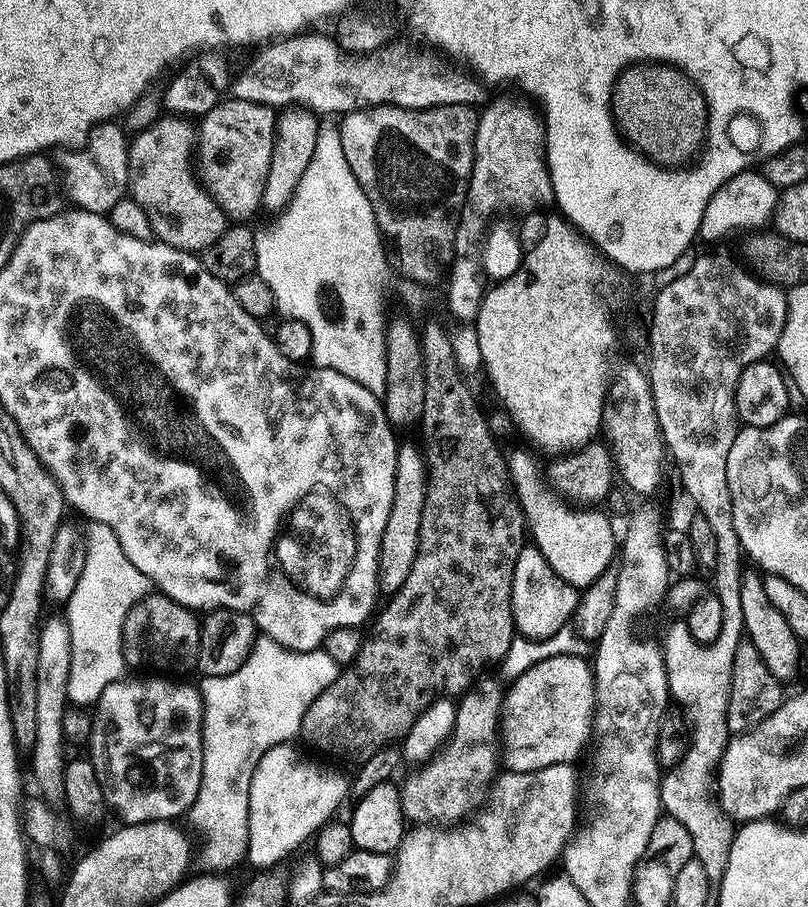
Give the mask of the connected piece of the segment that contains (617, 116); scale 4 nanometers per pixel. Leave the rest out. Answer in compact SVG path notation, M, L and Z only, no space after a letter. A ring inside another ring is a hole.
M659 62L634 64L616 79L614 95L618 99L612 117L620 133L632 144L643 139L644 152L655 164L684 166L701 151L708 130L708 107L698 86L685 72ZM636 100L644 100L644 133L640 133L640 104Z

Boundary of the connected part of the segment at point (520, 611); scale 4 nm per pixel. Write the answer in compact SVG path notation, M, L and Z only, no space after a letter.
M535 546L521 550L512 575L512 622L519 635L521 632L532 640L544 640L554 635L564 623L568 624L573 619L577 599L577 589L554 574L550 562L542 558Z

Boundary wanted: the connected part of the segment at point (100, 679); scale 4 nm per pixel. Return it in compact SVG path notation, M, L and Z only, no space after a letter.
M89 523L88 529L83 529L82 539L84 542L84 565L82 566L82 578L78 578L78 586L74 586L74 594L70 594L66 605L66 619L68 621L68 629L70 630L70 646L72 647L72 657L70 658L70 678L68 679L68 699L76 706L95 705L100 699L102 690L106 690L106 686L110 686L115 680L121 679L125 675L126 665L124 662L124 655L122 654L122 626L124 619L137 600L149 595L150 581L146 578L146 574L142 574L142 570L138 570L134 566L134 562L130 562L130 558L126 558L126 554L122 550L122 546L118 542L118 538L114 534L114 530L110 530L110 526L105 524Z

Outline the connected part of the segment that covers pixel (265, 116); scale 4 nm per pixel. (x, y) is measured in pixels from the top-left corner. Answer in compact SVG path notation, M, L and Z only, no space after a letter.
M235 98L221 99L219 103L213 107L208 113L204 114L198 124L198 139L194 145L194 164L198 169L198 179L203 184L204 189L207 190L212 196L212 201L216 203L221 210L223 210L225 217L231 218L236 222L248 222L251 221L251 216L256 211L261 211L262 203L261 198L263 196L264 183L266 182L268 171L270 170L271 151L274 150L275 142L275 130L276 130L276 119L277 109L270 108L266 104L259 104L258 102L246 102L245 100L237 100Z

